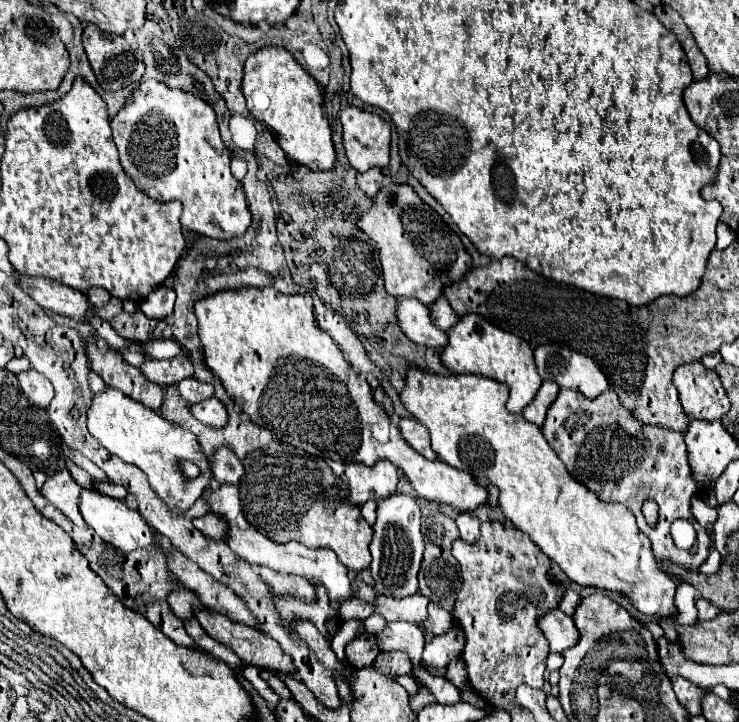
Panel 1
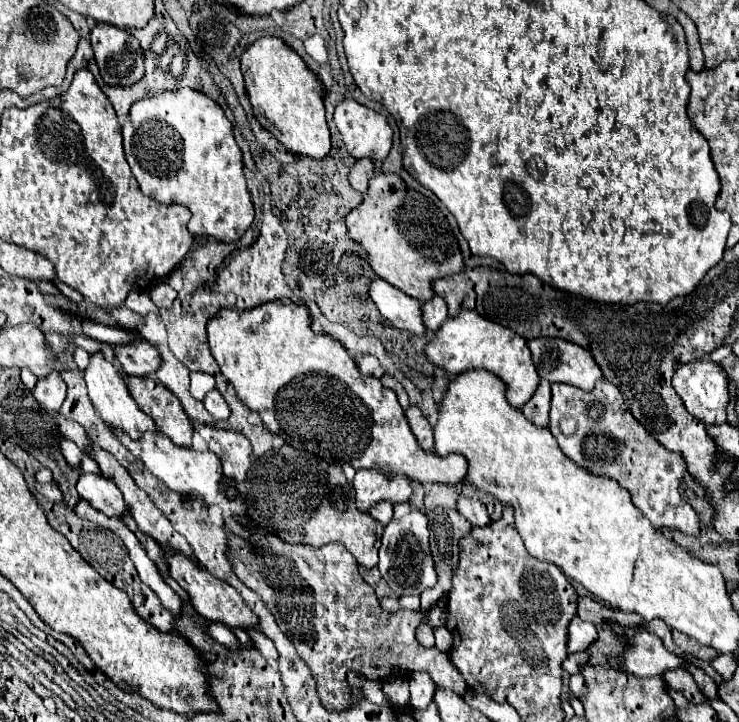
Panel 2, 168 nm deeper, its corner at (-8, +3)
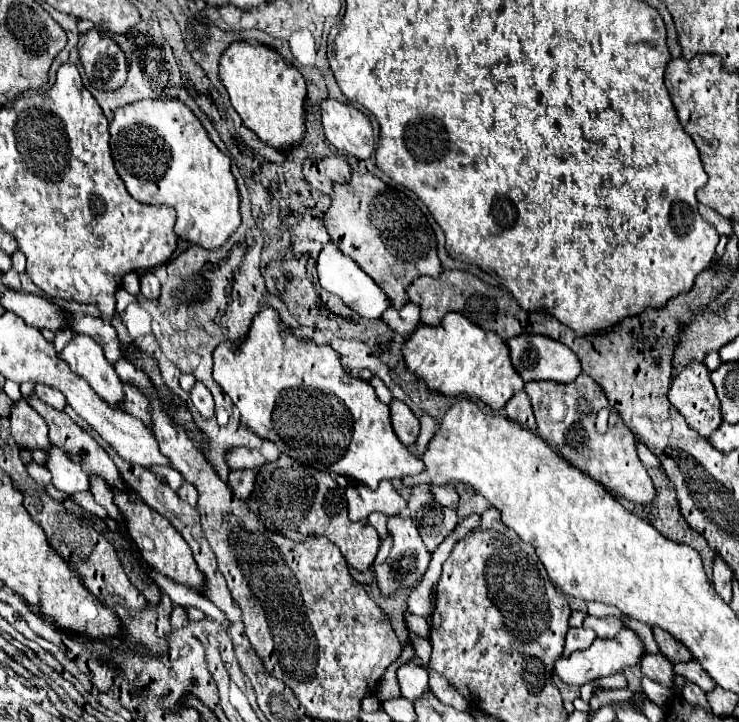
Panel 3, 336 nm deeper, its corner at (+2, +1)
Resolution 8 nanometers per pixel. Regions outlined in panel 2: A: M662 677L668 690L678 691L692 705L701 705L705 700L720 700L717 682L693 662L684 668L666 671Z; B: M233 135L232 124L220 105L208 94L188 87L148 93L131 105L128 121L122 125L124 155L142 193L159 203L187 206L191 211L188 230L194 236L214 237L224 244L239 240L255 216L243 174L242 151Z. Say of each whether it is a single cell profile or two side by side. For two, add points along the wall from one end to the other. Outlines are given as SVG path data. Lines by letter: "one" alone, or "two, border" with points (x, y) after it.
A: two, border (684, 667), (691, 673), (699, 691), (706, 699)
B: one

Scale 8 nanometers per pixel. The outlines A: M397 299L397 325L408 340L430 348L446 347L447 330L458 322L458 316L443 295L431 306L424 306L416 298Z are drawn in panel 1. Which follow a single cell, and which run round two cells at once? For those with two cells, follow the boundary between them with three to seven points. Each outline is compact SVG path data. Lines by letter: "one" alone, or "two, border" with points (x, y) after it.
A: two, border (428, 306), (430, 319), (445, 332)

